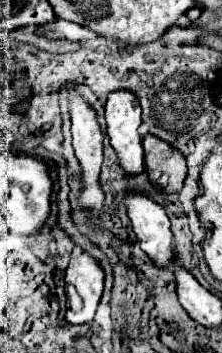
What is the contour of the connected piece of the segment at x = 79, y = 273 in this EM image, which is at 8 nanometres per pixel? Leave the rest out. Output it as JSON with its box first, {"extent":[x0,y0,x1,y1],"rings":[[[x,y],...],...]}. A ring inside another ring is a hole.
{"extent":[64,251,104,325],"rings":[[[88,251],[76,253],[66,267],[64,279],[68,285],[74,285],[78,295],[82,297],[82,309],[80,311],[68,309],[66,321],[76,323],[76,325],[90,323],[94,319],[96,307],[104,289],[104,271],[98,259],[92,257]]]}

